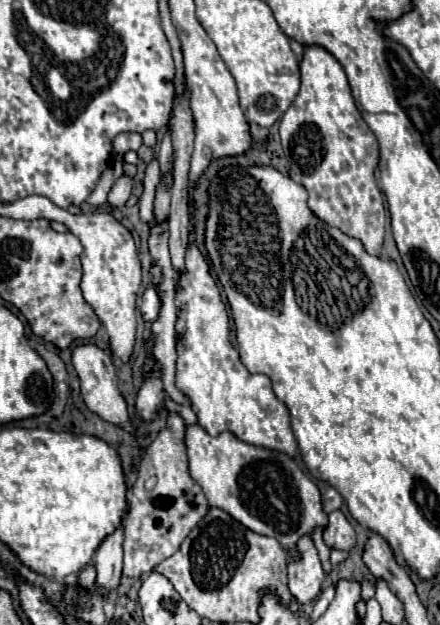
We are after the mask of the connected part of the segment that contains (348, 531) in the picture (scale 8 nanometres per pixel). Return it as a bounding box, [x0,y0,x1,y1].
[323,511,355,551]

